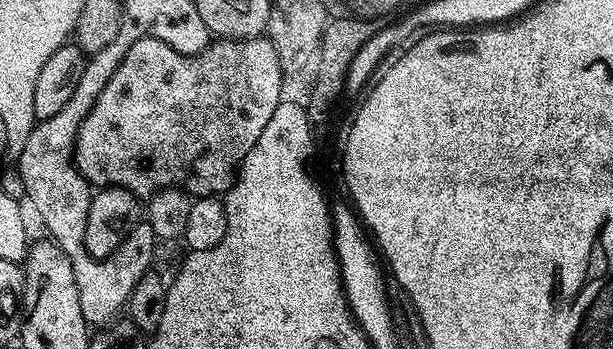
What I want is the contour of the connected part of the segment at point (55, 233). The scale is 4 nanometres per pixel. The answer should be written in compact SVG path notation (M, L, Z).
M35 196L33 201L42 216L42 225L48 228L48 235L66 253L73 266L73 278L77 282L77 302L81 302L81 314L85 314L88 325L107 326L126 309L127 301L147 272L152 271L157 239L153 226L140 222L109 254L109 258L98 260L85 250L85 218L89 218L92 196Z

